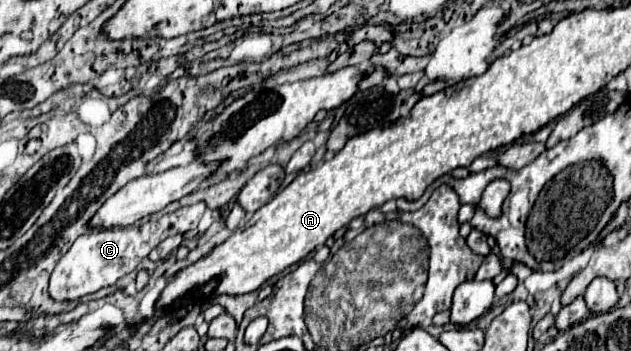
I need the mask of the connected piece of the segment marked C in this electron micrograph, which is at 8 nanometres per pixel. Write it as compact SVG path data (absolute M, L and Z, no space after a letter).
M205 202L179 208L171 214L161 218L153 218L147 224L135 224L131 228L109 228L109 230L95 230L91 234L83 234L75 240L71 250L57 262L51 280L49 280L49 296L57 302L79 300L81 296L93 294L99 288L115 284L119 278L133 272L149 252L161 244L165 238L183 234L187 230L195 230L201 216L205 212Z

